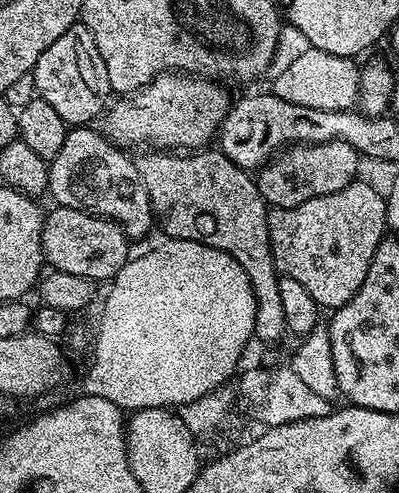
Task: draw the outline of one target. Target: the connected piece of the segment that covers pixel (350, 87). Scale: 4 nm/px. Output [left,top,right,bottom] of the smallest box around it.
[270,46,359,111]

